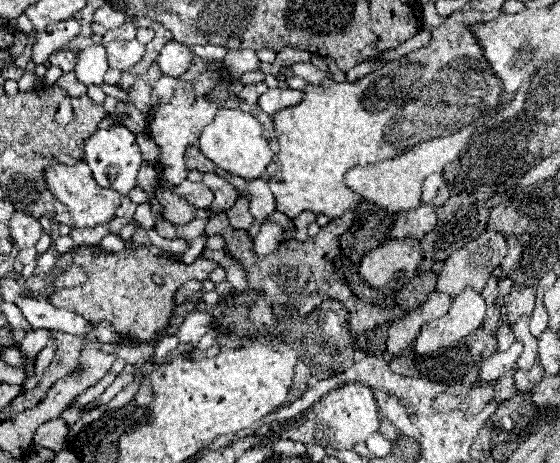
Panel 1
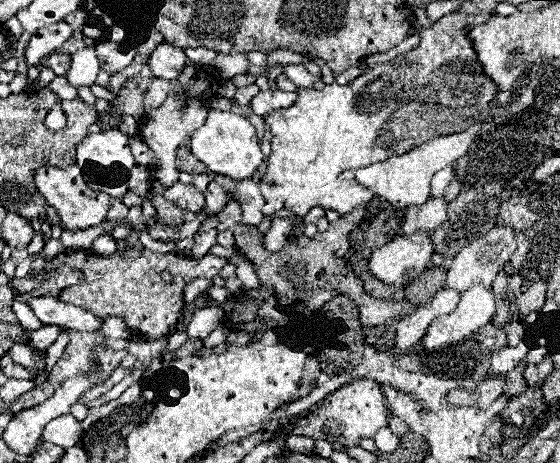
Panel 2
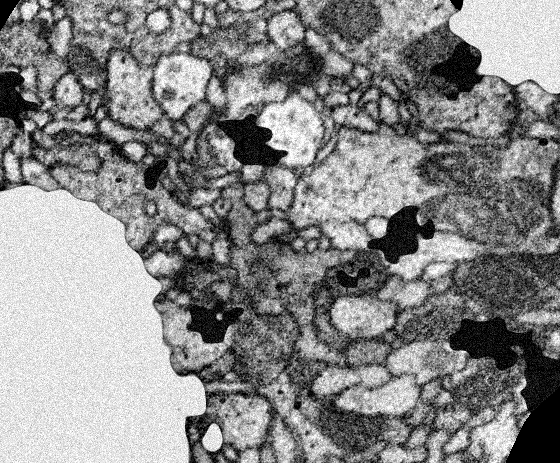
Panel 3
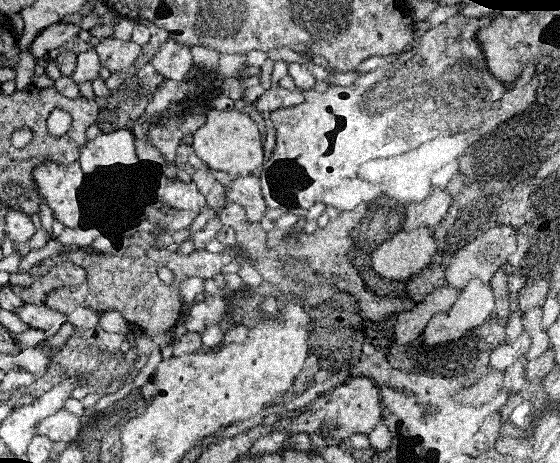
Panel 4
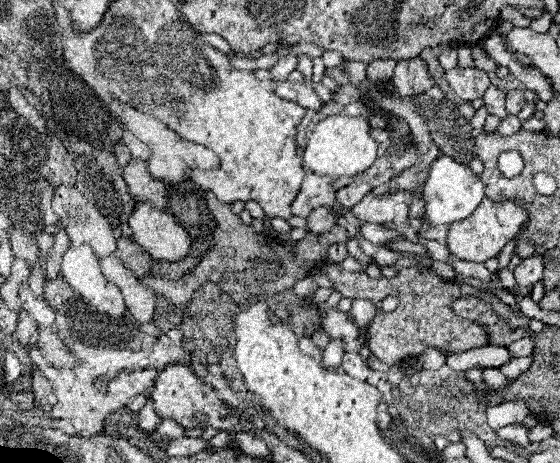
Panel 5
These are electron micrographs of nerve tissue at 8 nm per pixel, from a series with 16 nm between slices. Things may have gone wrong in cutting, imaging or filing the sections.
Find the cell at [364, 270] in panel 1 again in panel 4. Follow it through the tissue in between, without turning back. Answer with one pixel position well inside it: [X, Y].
[409, 252]

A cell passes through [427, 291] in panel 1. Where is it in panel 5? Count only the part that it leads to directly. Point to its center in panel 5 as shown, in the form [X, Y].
[128, 252]

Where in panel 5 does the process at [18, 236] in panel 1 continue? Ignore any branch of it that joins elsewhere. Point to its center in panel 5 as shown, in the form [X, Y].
[530, 272]

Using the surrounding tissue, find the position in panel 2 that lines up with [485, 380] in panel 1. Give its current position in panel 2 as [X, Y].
[494, 377]

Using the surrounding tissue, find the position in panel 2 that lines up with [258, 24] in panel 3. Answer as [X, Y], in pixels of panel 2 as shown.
[142, 70]

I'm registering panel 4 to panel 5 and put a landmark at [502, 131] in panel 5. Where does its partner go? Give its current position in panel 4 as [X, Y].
[74, 94]

